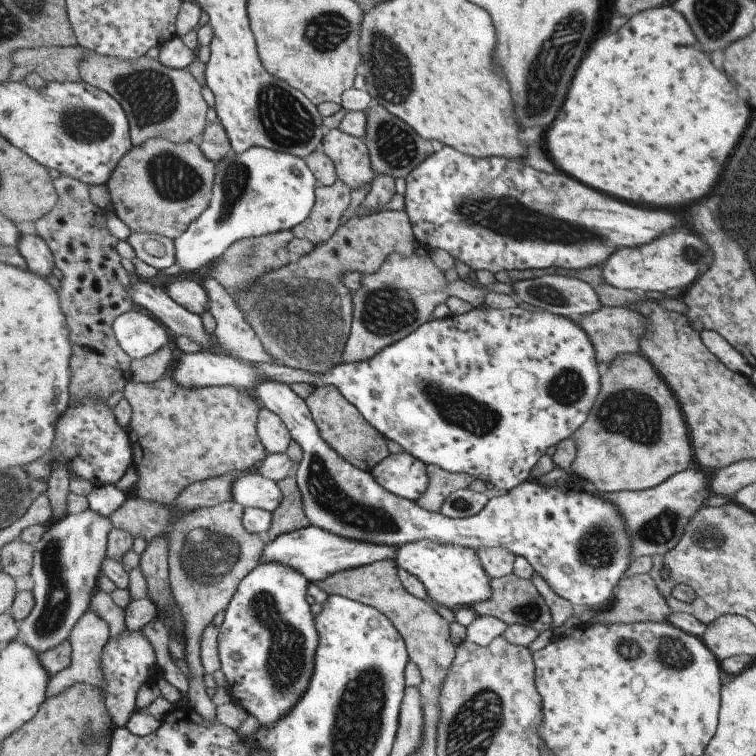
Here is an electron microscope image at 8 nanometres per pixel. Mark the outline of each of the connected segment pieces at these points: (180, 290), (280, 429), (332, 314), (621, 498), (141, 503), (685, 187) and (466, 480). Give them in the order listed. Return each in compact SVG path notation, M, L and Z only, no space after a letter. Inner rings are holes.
M191 278L177 280L168 286L168 293L184 309L202 315L210 308L210 298L206 288Z
M265 406L259 410L257 434L269 453L286 453L294 440L286 422Z
M381 211L370 215L351 217L337 232L305 257L294 259L286 267L271 271L249 289L235 295L237 306L244 312L261 337L265 348L276 358L275 364L314 373L326 373L342 363L354 316L354 292L343 284L346 272L358 272L359 276L375 274L389 255L399 253L413 255L416 236L406 211Z
M698 465L675 473L659 486L642 491L611 492L604 489L604 497L624 514L632 540L632 557L657 556L667 554L689 527L691 518L703 508L703 500L711 493L710 473Z
M139 496L127 498L123 506L109 518L114 528L129 532L133 538L143 537L149 544L153 538L166 535L170 543L168 567L170 582L176 603L186 624L185 661L191 670L192 679L187 692L188 704L199 716L214 721L217 706L207 694L204 683L206 673L202 661L202 638L213 618L227 610L234 594L244 578L263 563L265 542L259 534L252 533L244 525L244 509L236 500L212 507L201 507L194 511L183 511L174 515L175 503L160 503Z
M659 6L631 16L617 34L605 36L591 46L583 66L579 66L575 74L571 94L555 126L547 132L547 148L563 170L583 184L595 186L595 190L657 208L683 206L711 190L753 110L737 96L738 87L727 80L728 76L713 68L703 52L691 48L695 42L693 34L681 13L671 6ZM661 30L675 34L675 42L683 42L683 46L659 48L653 38L639 40L641 34L661 34Z
M428 465L428 489L416 500L425 510L439 513L447 497L463 488L471 488L477 480L474 476L465 473L454 473L437 465Z

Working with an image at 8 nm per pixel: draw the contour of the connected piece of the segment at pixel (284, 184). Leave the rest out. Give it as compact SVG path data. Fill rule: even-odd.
M253 146L238 153L232 148L216 167L218 172L211 206L174 240L176 264L181 272L191 274L203 266L211 266L235 241L293 230L307 220L317 202L319 182L314 171L306 159L287 151Z

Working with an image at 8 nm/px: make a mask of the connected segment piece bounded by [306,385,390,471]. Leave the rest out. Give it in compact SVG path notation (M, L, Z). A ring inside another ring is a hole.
M331 385L316 387L306 402L309 404L322 437L356 467L372 471L382 460L390 456L387 436L377 430L337 387Z

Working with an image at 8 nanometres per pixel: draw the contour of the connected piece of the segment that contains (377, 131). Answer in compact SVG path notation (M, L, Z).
M378 104L376 107L368 108L365 112L368 116L365 141L370 150L375 172L406 179L426 158L436 152L429 140L423 138L404 120L389 112L388 108Z

